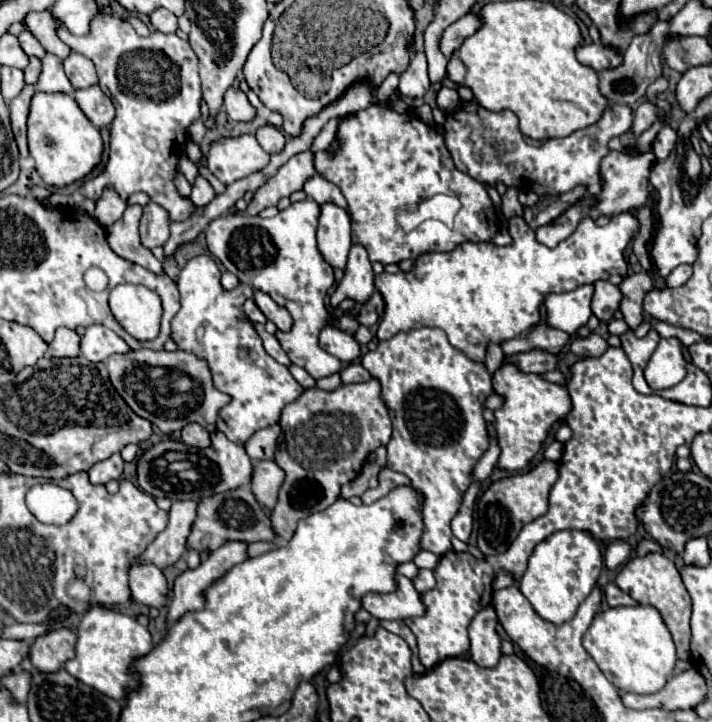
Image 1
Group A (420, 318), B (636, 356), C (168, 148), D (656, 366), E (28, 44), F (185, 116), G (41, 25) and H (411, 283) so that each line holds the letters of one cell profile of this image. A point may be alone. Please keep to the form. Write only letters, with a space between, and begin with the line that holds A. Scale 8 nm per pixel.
A H
B
C F
D
E
G

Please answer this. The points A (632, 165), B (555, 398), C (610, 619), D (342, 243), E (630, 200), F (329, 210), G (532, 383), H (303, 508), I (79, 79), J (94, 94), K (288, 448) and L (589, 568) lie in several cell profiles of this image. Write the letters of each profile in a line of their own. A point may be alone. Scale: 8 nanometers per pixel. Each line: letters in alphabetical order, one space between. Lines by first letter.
A E
B G
C
D F
H K
I
J
L

